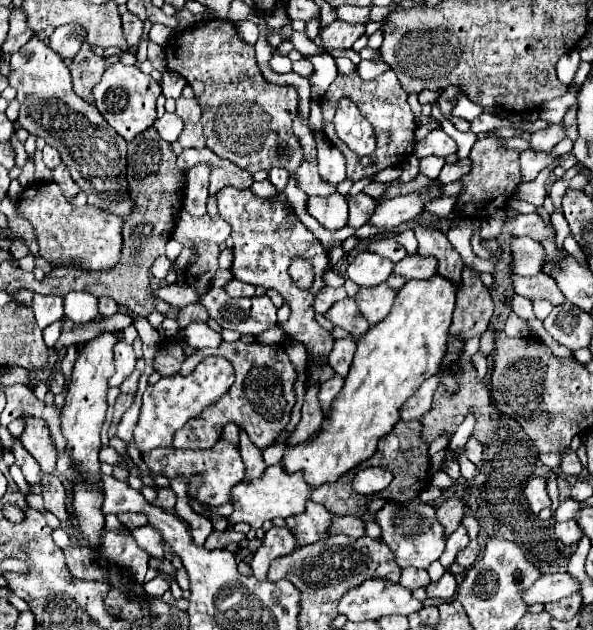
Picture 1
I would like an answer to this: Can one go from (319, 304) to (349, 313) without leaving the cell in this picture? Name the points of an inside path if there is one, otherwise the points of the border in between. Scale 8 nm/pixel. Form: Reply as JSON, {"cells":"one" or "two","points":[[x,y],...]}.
{"cells":"two","points":[[326,316],[328,309],[331,309],[334,303],[337,303],[338,301],[343,301],[344,299],[346,299],[347,296]]}

